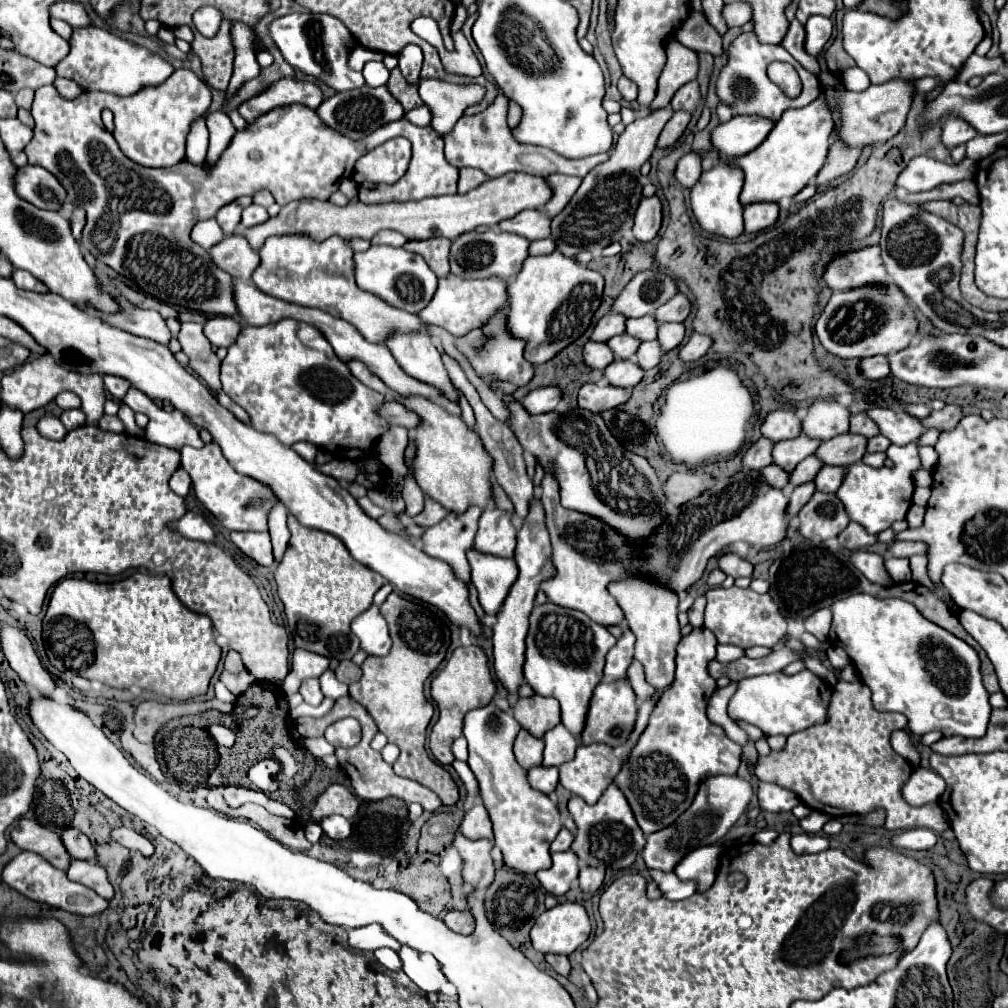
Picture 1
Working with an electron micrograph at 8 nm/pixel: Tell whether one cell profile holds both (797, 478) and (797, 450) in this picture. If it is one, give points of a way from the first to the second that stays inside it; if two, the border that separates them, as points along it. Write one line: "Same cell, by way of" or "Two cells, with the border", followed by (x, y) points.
Two cells, with the border (790, 473), (804, 458), (816, 453)

